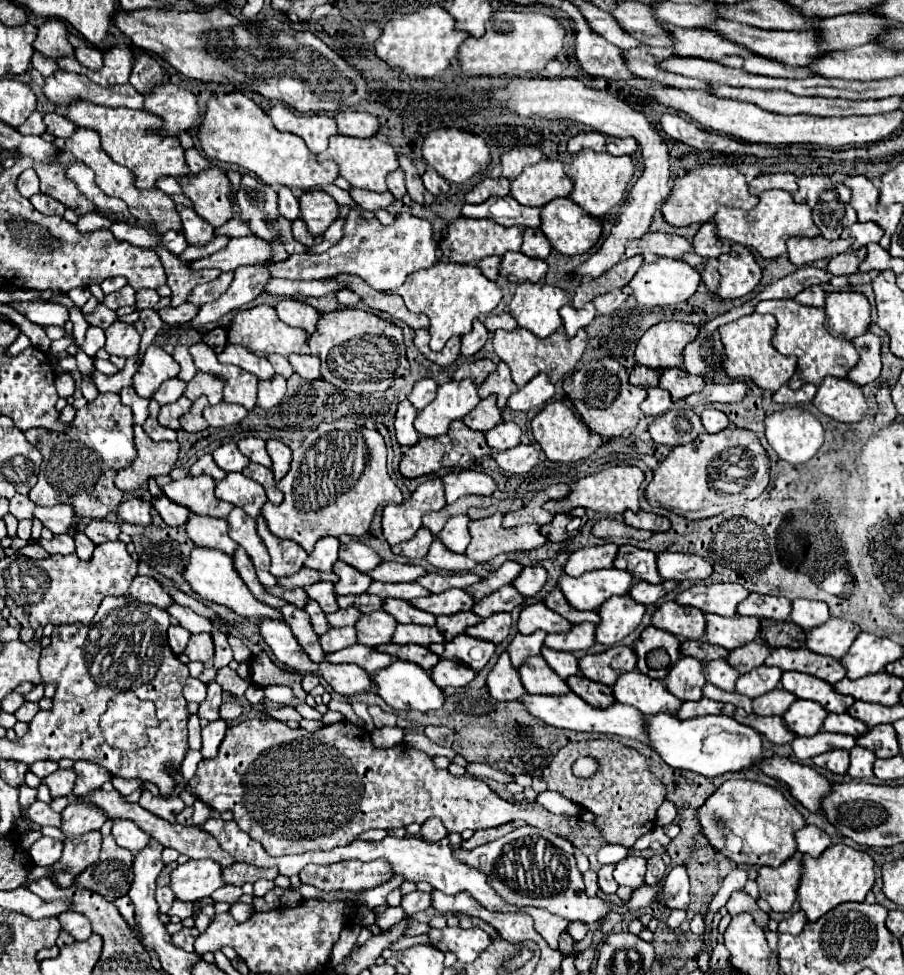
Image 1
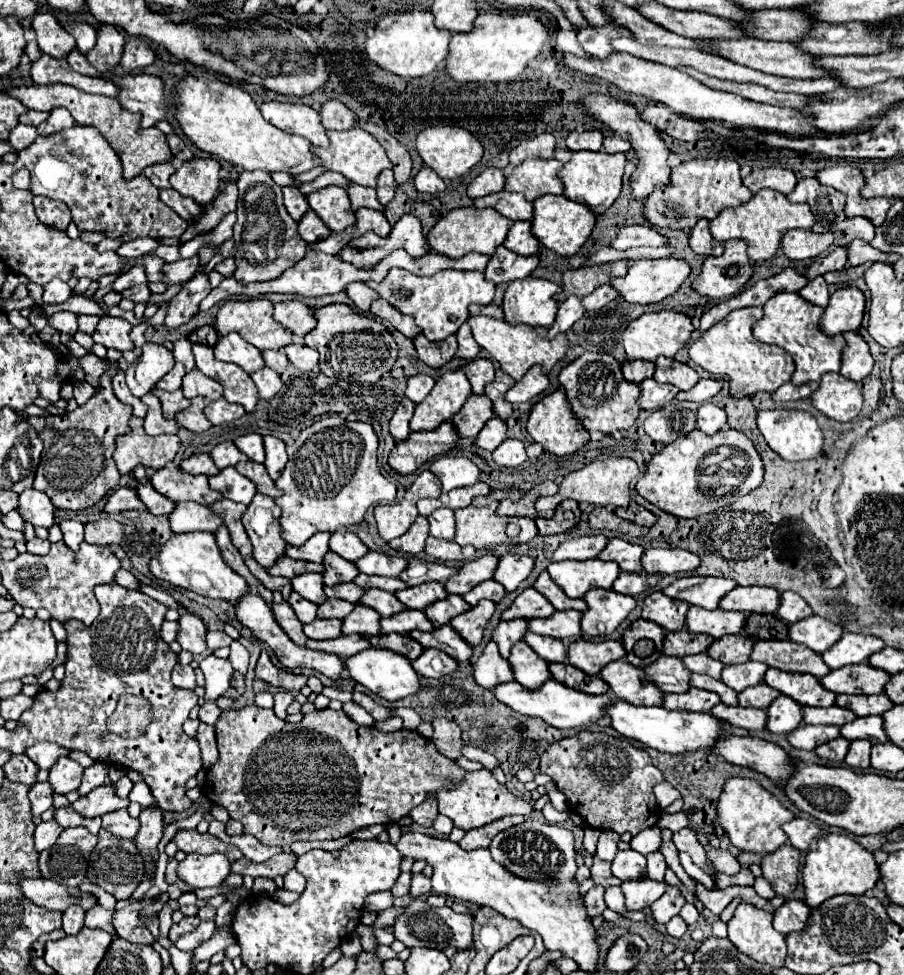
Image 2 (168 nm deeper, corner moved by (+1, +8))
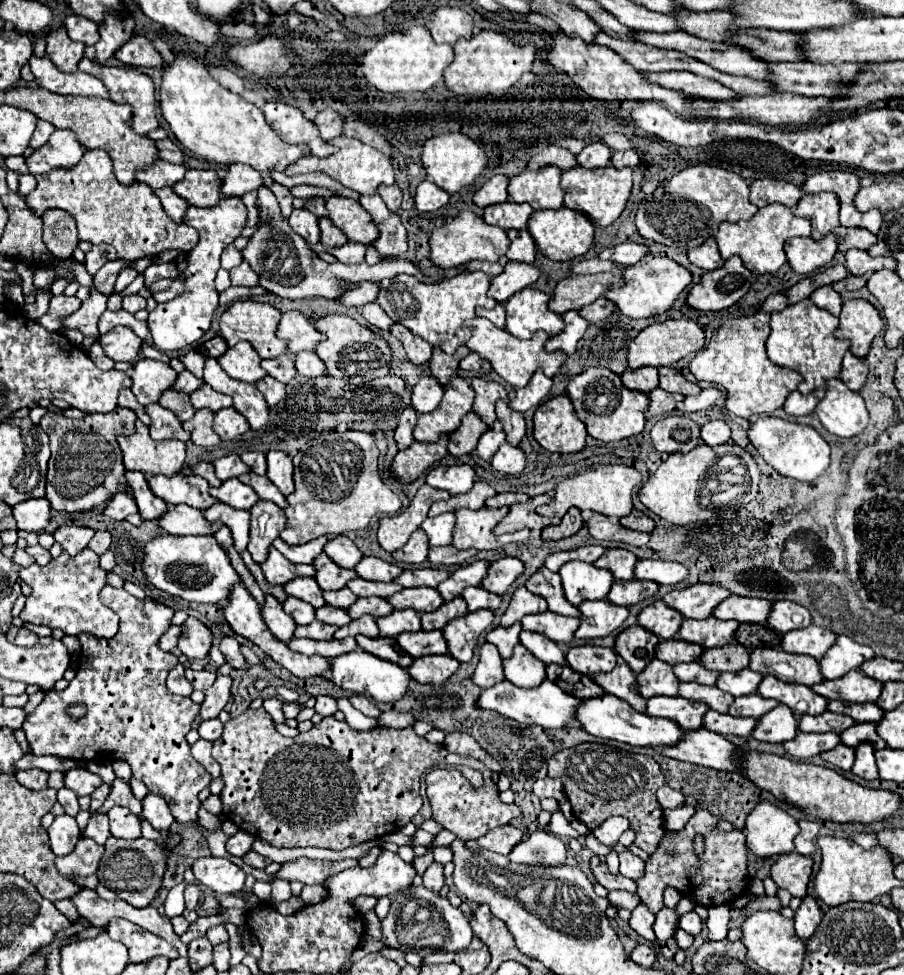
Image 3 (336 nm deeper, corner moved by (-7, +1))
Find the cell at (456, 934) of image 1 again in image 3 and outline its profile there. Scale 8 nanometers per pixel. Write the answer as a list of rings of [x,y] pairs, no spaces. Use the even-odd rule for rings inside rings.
[[[412,886],[408,888],[408,892],[398,892],[390,900],[392,900],[390,912],[380,922],[382,944],[388,948],[398,948],[404,952],[414,950],[420,956],[428,956],[438,950],[450,950],[450,952],[464,950],[474,938],[470,922],[462,914],[462,910],[454,908],[448,902],[448,898],[438,892],[432,892],[424,886]]]

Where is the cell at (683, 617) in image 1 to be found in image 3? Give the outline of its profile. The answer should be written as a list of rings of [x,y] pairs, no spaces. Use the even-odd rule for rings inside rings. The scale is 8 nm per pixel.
[[[654,600],[652,604],[642,608],[642,612],[638,614],[638,624],[658,638],[670,640],[678,634],[682,616],[674,608],[668,608],[662,600]]]

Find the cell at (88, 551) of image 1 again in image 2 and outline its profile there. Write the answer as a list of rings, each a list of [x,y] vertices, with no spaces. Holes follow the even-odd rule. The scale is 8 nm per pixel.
[[[62,521],[60,529],[64,533],[64,543],[72,551],[78,551],[80,543],[84,541],[84,525],[80,521]]]

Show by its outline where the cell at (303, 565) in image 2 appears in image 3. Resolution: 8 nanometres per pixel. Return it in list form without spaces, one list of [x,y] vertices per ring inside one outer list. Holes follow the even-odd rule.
[[[276,548],[268,550],[266,562],[260,566],[270,584],[286,584],[288,580],[298,578],[298,576],[314,576],[312,564],[294,564],[286,560]]]

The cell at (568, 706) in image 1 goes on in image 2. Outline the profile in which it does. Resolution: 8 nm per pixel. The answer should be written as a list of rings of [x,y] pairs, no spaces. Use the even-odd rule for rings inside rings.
[[[556,679],[546,681],[538,689],[524,689],[516,681],[502,683],[494,689],[494,695],[496,695],[498,701],[506,703],[514,711],[518,711],[522,715],[530,715],[530,717],[540,717],[556,729],[572,729],[572,727],[592,725],[592,723],[604,719],[604,709],[608,709],[608,705],[612,705],[612,701],[616,699],[612,693],[604,693],[604,695],[580,693],[576,689],[568,689],[566,685],[560,685],[560,681],[556,681]]]

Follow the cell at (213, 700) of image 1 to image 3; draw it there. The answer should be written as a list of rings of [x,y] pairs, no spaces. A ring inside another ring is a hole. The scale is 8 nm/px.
[[[218,718],[206,720],[206,722],[200,724],[198,732],[200,732],[200,738],[204,738],[204,740],[208,740],[208,742],[214,742],[216,738],[222,736],[222,722],[220,722]]]

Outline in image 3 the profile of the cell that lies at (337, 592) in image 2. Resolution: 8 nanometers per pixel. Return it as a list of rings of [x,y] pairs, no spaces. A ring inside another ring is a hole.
[[[342,588],[336,592],[324,592],[322,596],[324,596],[326,604],[336,606],[336,608],[344,608],[344,610],[348,610],[356,602],[356,596],[350,592],[350,588]]]

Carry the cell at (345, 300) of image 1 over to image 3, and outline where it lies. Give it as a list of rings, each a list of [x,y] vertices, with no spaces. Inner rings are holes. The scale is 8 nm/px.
[[[376,302],[366,304],[366,306],[364,306],[364,310],[362,310],[362,316],[364,316],[370,324],[378,326],[380,330],[390,330],[390,326],[394,324],[394,322],[384,314],[384,310],[382,310]]]

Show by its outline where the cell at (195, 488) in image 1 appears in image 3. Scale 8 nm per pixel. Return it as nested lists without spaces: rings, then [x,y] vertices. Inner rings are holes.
[[[176,474],[172,478],[168,476],[150,476],[148,480],[150,490],[162,498],[166,504],[188,504],[192,508],[198,510],[206,510],[212,504],[216,504],[216,500],[208,494],[208,482],[200,476],[182,476]]]

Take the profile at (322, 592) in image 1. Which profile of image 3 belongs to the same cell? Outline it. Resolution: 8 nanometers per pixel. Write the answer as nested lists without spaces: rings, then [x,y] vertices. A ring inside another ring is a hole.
[[[296,578],[296,580],[290,580],[288,584],[284,584],[284,592],[288,596],[294,596],[294,598],[300,598],[308,604],[312,604],[314,608],[320,608],[324,606],[324,598],[322,598],[322,590],[318,586],[318,582],[314,578]]]

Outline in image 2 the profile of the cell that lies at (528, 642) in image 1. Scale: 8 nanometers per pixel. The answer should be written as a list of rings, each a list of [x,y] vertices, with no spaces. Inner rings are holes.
[[[514,619],[514,621],[502,621],[496,629],[494,629],[494,641],[500,647],[500,655],[502,657],[510,657],[510,649],[516,641],[524,639],[524,631],[528,631],[528,621],[524,619]]]

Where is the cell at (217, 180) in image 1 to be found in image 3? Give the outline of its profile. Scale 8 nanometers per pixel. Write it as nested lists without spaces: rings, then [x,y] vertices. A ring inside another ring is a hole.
[[[188,170],[184,180],[176,182],[172,190],[190,206],[208,208],[220,200],[220,188],[214,170]]]

